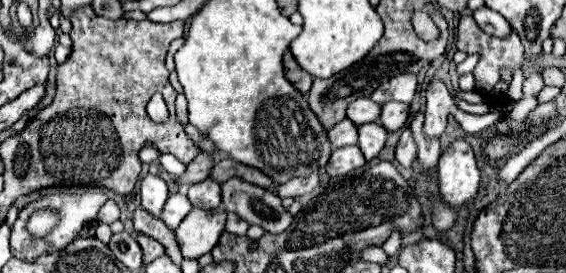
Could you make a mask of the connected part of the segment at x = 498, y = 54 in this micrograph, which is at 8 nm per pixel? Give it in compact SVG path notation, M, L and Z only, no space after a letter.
M461 16L457 30L459 30L457 32L457 50L465 52L465 54L479 54L479 62L473 70L477 92L483 92L485 96L489 96L493 86L501 80L501 70L503 68L517 69L523 65L524 47L515 30L511 30L509 38L493 38L491 34L485 34L481 28L477 28L477 24L473 22L471 16Z

